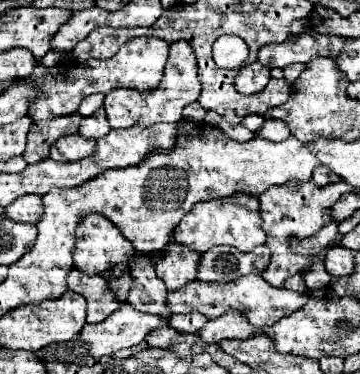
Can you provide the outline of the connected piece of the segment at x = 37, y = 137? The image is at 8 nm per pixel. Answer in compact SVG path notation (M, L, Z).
M65 115L65 119L53 119L45 123L31 123L29 135L27 135L27 149L23 153L23 159L27 163L37 163L49 155L49 147L63 135L77 133L77 127L81 123L81 115Z

